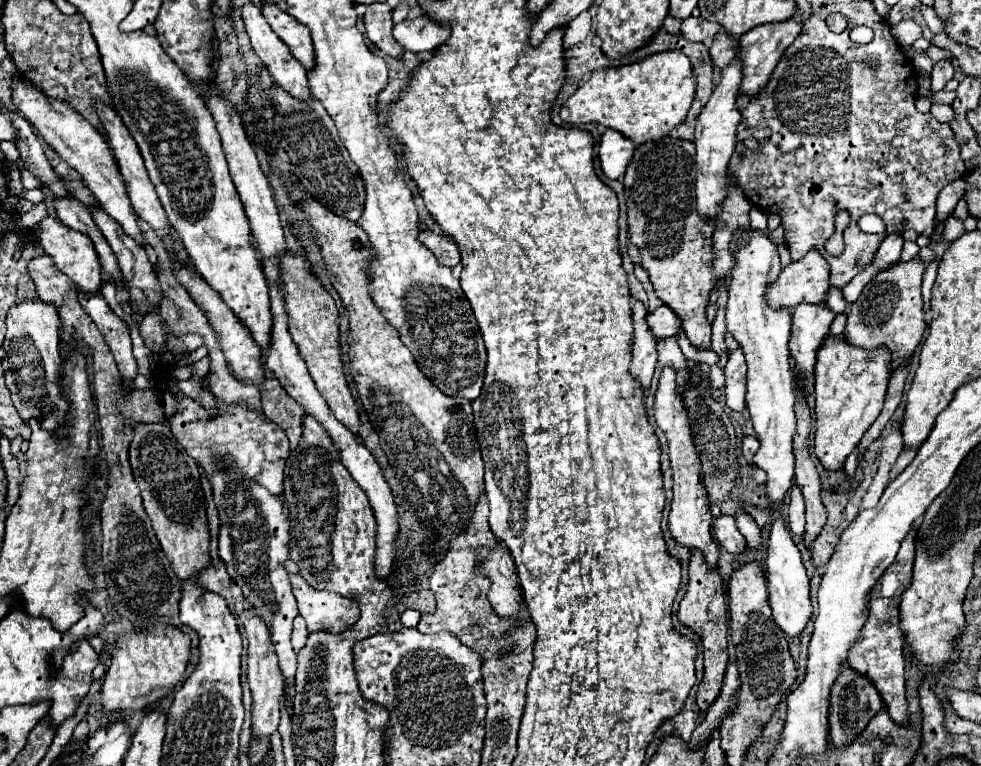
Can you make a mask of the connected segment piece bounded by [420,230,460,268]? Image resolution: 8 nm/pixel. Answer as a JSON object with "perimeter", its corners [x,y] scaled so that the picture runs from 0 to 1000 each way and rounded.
{"perimeter":[[[434,300],[434,303],[428,303],[428,316],[434,319],[434,324],[438,324],[442,329],[442,334],[446,337],[449,345],[459,347],[459,350],[469,345],[469,324],[459,308],[440,305],[438,300]]]}

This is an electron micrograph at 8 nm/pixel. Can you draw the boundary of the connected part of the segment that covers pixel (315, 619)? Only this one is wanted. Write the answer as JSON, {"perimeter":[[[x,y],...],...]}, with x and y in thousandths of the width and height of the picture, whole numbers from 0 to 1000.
{"perimeter":[[[296,749],[296,762],[304,783],[306,804],[312,809],[316,825],[332,820],[334,825],[349,825],[353,817],[361,815],[365,791],[347,775],[326,773],[314,765],[308,752]]]}

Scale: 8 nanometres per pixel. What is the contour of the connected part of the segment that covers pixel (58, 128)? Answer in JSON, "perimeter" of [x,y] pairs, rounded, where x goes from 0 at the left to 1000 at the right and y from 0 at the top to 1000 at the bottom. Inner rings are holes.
{"perimeter":[[[24,104],[12,110],[12,131],[14,131],[14,138],[22,146],[22,151],[29,154],[31,162],[37,164],[37,170],[45,178],[45,183],[55,193],[55,198],[84,230],[86,240],[98,256],[102,269],[126,298],[130,308],[135,308],[135,313],[147,321],[147,308],[141,292],[143,287],[139,285],[139,277],[130,261],[126,232],[122,230],[122,219],[116,209],[116,201],[110,185],[100,175],[100,170],[92,164],[90,157],[86,157],[69,136],[63,136],[61,131],[49,131],[41,117],[37,117],[33,110],[27,110]]]}

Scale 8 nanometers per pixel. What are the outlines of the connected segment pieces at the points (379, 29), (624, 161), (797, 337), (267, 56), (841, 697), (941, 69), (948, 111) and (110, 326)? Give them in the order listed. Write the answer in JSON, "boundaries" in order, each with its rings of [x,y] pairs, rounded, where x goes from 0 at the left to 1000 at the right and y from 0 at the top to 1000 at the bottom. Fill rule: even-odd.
{"boundaries":[[[[393,3],[373,8],[371,34],[377,55],[383,57],[391,70],[398,70],[402,76],[408,76],[412,70],[412,63],[408,63],[408,57],[404,57],[404,52],[400,50],[402,29],[398,18],[398,8]]],[[[620,167],[614,175],[612,196],[610,196],[616,227],[624,235],[632,232],[638,225],[638,217],[644,206],[646,193],[648,193],[648,188],[644,188],[644,183],[636,183],[636,178],[632,178],[632,172]]],[[[813,397],[807,407],[807,439],[805,439],[805,462],[811,473],[811,480],[822,491],[822,512],[828,514],[828,486],[832,473],[832,457],[846,433],[850,407],[842,397]]],[[[251,3],[249,10],[247,10],[247,26],[249,26],[251,42],[253,42],[255,52],[257,52],[259,68],[267,76],[267,81],[269,81],[271,89],[275,91],[275,99],[279,102],[279,107],[281,107],[283,112],[287,112],[296,125],[300,125],[300,128],[304,128],[304,131],[314,131],[314,128],[318,128],[318,125],[316,125],[316,117],[314,117],[314,104],[312,104],[312,91],[310,91],[310,86],[296,70],[294,60],[277,42],[275,31],[273,31],[271,23],[267,21],[267,13],[265,13],[261,5]]],[[[860,867],[856,875],[856,883],[848,893],[846,903],[846,927],[844,927],[844,943],[846,943],[846,969],[852,974],[860,974],[869,969],[885,945],[885,940],[899,924],[899,909],[895,906],[893,896],[879,880],[866,872],[866,867]]],[[[960,76],[956,81],[952,81],[952,89],[950,89],[950,110],[948,110],[948,117],[950,120],[956,120],[962,115],[962,110],[972,99],[972,86],[970,86],[970,78],[968,76]]],[[[952,136],[950,144],[948,144],[948,149],[950,149],[954,157],[966,159],[966,162],[968,162],[968,157],[972,157],[972,144],[970,144],[968,138],[956,138],[956,136]]],[[[82,384],[82,397],[88,405],[88,410],[96,418],[96,423],[100,426],[104,439],[108,441],[108,446],[116,462],[116,470],[120,475],[122,491],[128,496],[139,493],[141,491],[141,475],[139,475],[139,467],[135,462],[133,431],[130,431],[128,420],[122,418],[114,407],[114,402],[110,399],[110,394],[106,392],[104,384],[98,384],[98,386]]]]}

